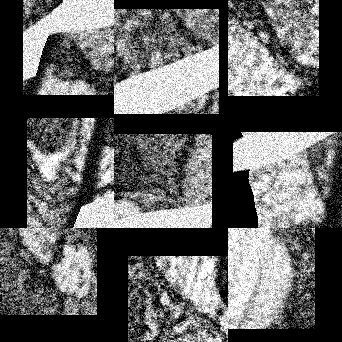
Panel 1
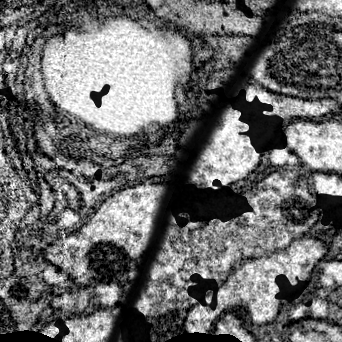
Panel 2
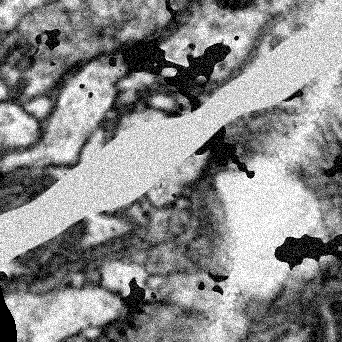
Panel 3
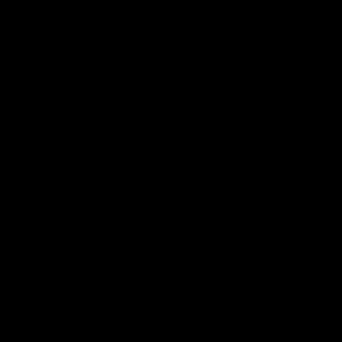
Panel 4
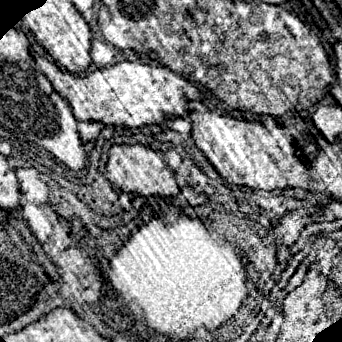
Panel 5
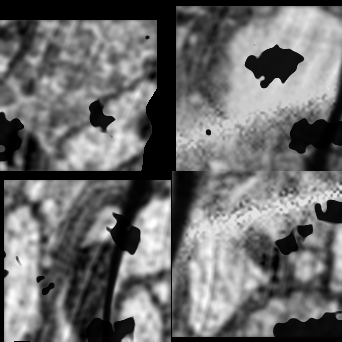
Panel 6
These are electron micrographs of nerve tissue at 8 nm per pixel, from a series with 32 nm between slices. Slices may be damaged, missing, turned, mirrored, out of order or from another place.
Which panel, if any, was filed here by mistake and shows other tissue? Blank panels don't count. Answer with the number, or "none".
none

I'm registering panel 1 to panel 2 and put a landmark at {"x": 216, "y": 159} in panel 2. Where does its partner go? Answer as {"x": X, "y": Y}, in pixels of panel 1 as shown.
{"x": 113, "y": 175}

